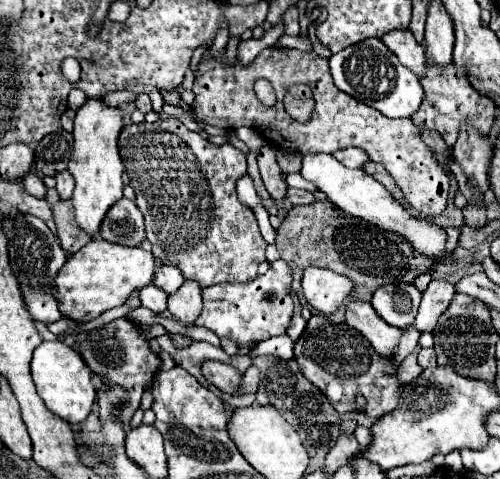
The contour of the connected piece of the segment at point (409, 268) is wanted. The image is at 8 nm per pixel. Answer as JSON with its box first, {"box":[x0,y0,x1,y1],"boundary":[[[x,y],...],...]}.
{"box":[276,201,434,311],"boundary":[[[316,201],[312,207],[292,207],[276,235],[276,247],[280,251],[280,257],[288,263],[292,271],[294,293],[298,295],[302,307],[310,311],[316,309],[312,309],[310,303],[304,299],[300,285],[306,267],[330,269],[338,275],[348,277],[354,283],[348,299],[362,301],[370,301],[380,285],[400,281],[412,283],[414,277],[418,277],[420,273],[428,273],[434,267],[434,261],[416,255],[416,251],[412,251],[406,239],[400,239],[398,235],[392,235],[388,231],[380,231],[376,225],[370,225],[368,221],[350,217],[348,213],[340,211],[336,205],[328,201]]]}

